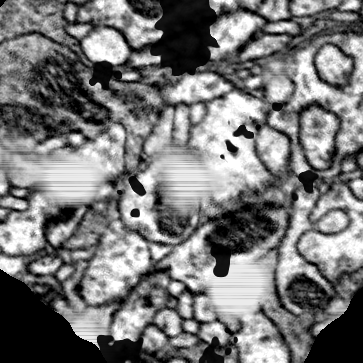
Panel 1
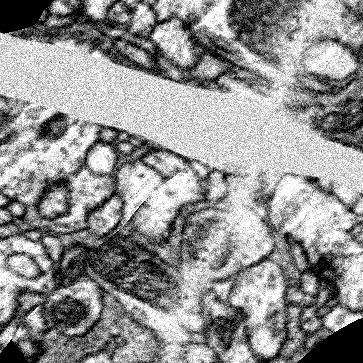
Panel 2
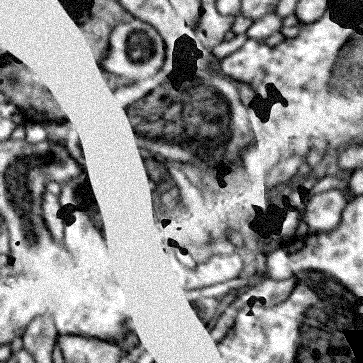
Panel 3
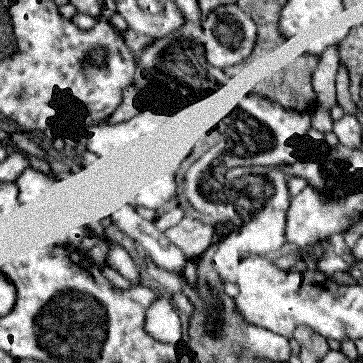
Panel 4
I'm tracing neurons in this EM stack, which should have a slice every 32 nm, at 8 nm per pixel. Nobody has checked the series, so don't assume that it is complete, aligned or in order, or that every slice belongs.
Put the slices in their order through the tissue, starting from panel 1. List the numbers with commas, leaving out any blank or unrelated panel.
1, 2, 4, 3

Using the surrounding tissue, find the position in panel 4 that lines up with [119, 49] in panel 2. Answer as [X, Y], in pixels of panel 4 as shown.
[24, 137]

